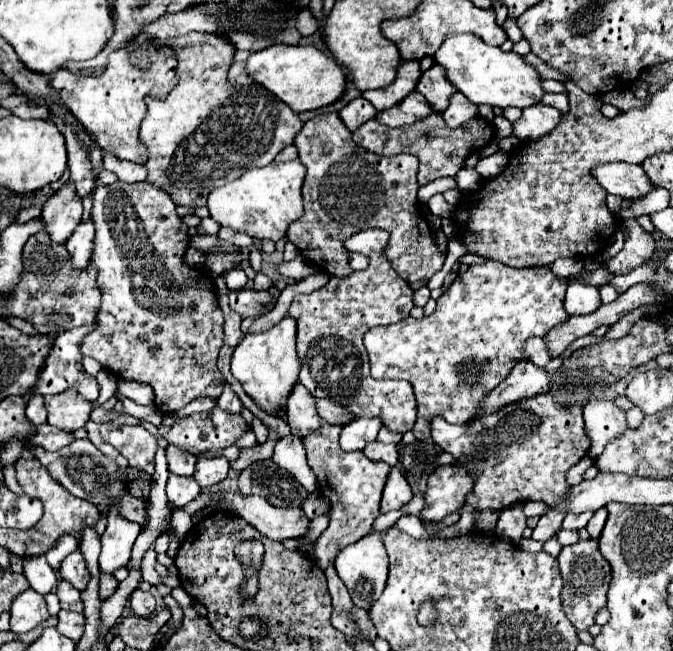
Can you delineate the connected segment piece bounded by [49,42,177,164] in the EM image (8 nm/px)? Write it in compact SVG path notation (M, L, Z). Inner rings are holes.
M129 42L125 48L109 54L109 64L101 72L101 76L87 76L61 68L51 76L49 86L57 90L63 104L73 112L73 116L83 124L89 136L93 136L103 150L113 152L123 160L143 164L145 148L139 144L139 126L147 114L145 96L153 94L155 98L165 98L177 82L175 70L175 58L157 54L155 46L151 44L147 46Z

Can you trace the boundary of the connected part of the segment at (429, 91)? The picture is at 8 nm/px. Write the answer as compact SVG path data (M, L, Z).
M433 64L429 70L421 74L417 90L427 98L431 110L439 114L447 108L451 94L457 92L449 82L445 82L445 72L439 64Z

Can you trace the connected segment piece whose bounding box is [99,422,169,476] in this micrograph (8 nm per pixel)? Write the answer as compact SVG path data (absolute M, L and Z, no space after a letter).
M113 422L99 424L101 438L111 444L121 456L127 458L129 466L145 474L153 474L153 456L157 450L157 440L165 438L167 426L159 426L159 434L147 432L143 426L115 426Z

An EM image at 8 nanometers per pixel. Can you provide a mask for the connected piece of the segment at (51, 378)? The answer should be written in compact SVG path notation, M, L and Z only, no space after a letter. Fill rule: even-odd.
M81 326L81 328L73 328L73 330L65 330L57 336L55 340L55 346L45 362L45 368L41 370L41 380L35 384L35 392L37 394L59 394L59 392L65 392L69 388L77 390L83 398L87 398L89 402L95 402L97 396L99 396L99 384L93 376L85 374L85 370L81 368L81 352L79 352L79 342L81 338L91 332L93 326Z

